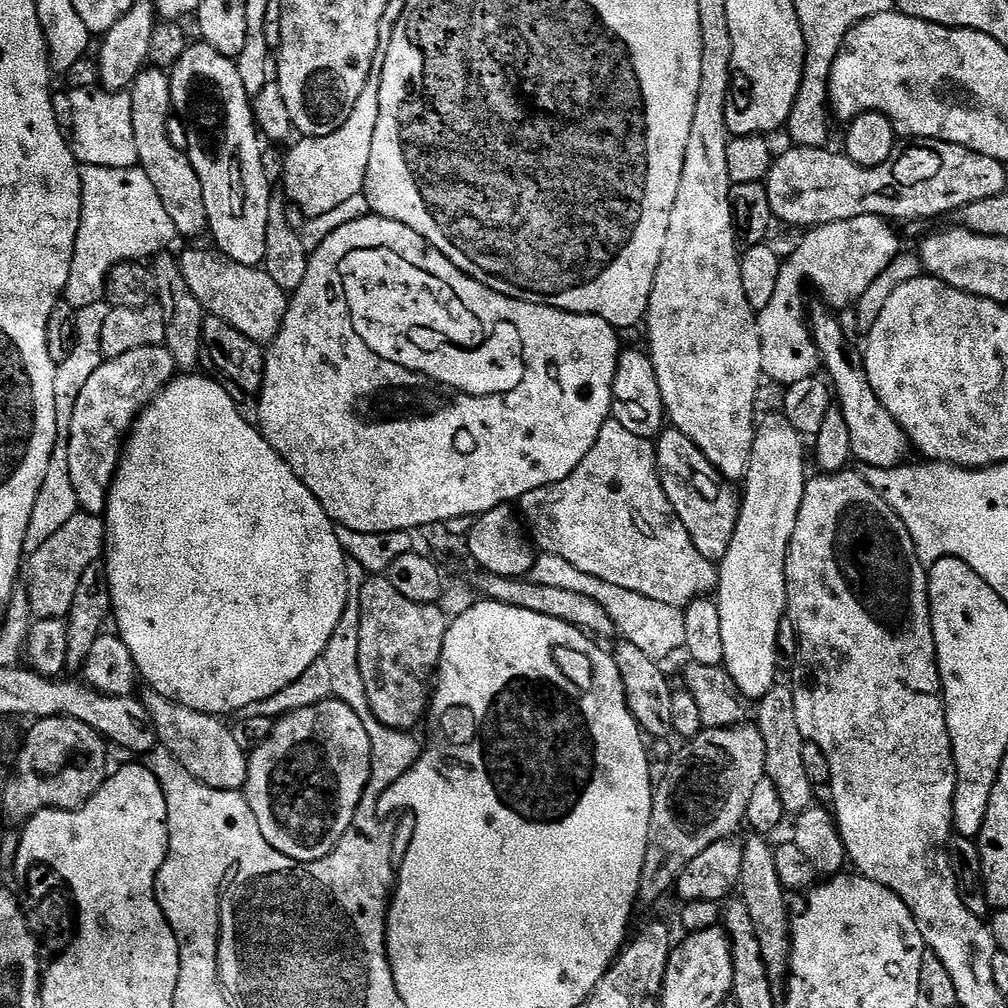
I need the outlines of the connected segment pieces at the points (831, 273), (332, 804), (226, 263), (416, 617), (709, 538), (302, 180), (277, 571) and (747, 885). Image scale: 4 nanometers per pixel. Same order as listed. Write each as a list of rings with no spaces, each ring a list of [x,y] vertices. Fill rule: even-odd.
[[[863,216],[857,220],[821,224],[805,235],[808,237],[797,246],[796,253],[789,260],[787,257],[783,261],[778,290],[774,290],[770,306],[766,306],[758,314],[762,338],[762,366],[769,381],[777,380],[781,386],[802,382],[816,376],[821,367],[820,351],[816,349],[806,323],[804,280],[809,280],[814,287],[820,288],[821,294],[825,296],[821,297],[833,305],[851,305],[860,300],[874,282],[874,278],[878,278],[882,270],[890,267],[902,251],[900,240],[892,228],[895,227],[882,216]]]
[[[321,702],[314,708],[303,708],[301,712],[289,712],[287,716],[279,717],[272,726],[272,733],[256,749],[251,749],[248,780],[242,792],[258,820],[263,838],[274,850],[303,863],[321,860],[336,849],[354,822],[372,776],[372,747],[366,738],[336,740],[344,724],[340,721],[339,710],[327,702]]]
[[[192,248],[189,252],[179,253],[180,269],[186,278],[186,286],[190,286],[194,298],[198,298],[207,315],[230,322],[230,326],[242,330],[246,338],[261,346],[271,344],[272,339],[280,333],[289,297],[263,267],[242,266],[209,248]]]
[[[372,574],[360,588],[360,641],[358,658],[360,659],[360,676],[364,680],[364,693],[372,707],[372,713],[391,728],[401,730],[415,729],[420,719],[425,719],[430,708],[430,697],[434,691],[434,681],[438,675],[444,639],[448,633],[450,616],[436,604],[419,604],[402,598],[398,590],[383,575]]]
[[[668,426],[661,431],[656,446],[656,465],[660,471],[660,481],[666,490],[666,498],[674,506],[678,518],[682,518],[682,526],[690,534],[694,546],[698,546],[698,554],[702,558],[718,562],[730,550],[730,538],[734,538],[736,523],[740,517],[740,501],[731,483],[710,463],[677,428]]]
[[[349,126],[340,128],[329,136],[310,136],[297,139],[291,145],[291,147],[293,146],[292,153],[284,160],[284,187],[282,188],[287,199],[292,204],[296,203],[295,207],[305,216],[311,218],[326,214],[329,210],[334,210],[334,206],[342,206],[342,202],[361,195],[368,177],[368,164],[371,162],[372,136],[373,129],[371,127]]]
[[[180,374],[173,378],[167,384],[163,391],[153,398],[151,404],[145,408],[135,419],[131,431],[126,436],[126,443],[123,445],[120,453],[120,461],[116,467],[116,474],[112,480],[112,485],[108,490],[107,511],[106,511],[106,567],[108,570],[108,589],[112,595],[112,611],[114,613],[114,624],[116,620],[115,631],[124,639],[130,654],[134,654],[137,673],[142,677],[143,683],[152,688],[158,694],[162,694],[167,700],[172,700],[175,704],[186,706],[195,712],[201,712],[207,716],[217,718],[228,718],[231,712],[243,713],[251,704],[256,704],[260,700],[270,698],[278,694],[286,686],[290,686],[295,680],[303,680],[309,672],[313,671],[312,664],[321,659],[338,622],[344,616],[346,610],[346,598],[348,597],[348,575],[346,566],[348,560],[343,546],[339,542],[337,534],[337,525],[328,517],[326,510],[314,498],[314,494],[294,474],[292,467],[282,459],[277,452],[266,442],[266,438],[261,434],[259,427],[255,423],[248,424],[248,420],[243,416],[241,409],[231,400],[230,394],[227,393],[225,385],[219,379],[207,380],[204,376],[197,374]]]
[[[752,834],[744,840],[742,874],[739,876],[740,898],[749,911],[750,922],[754,925],[758,946],[761,947],[762,960],[766,965],[767,977],[774,990],[785,987],[789,956],[792,953],[791,915],[786,904],[786,890],[775,869],[773,845],[768,844],[763,835]],[[750,837],[750,838],[749,838]],[[786,897],[786,898],[785,898]]]

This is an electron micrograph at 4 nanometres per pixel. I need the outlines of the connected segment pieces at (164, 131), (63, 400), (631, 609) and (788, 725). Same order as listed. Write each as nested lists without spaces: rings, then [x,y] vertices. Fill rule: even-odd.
[[[155,66],[145,67],[130,89],[132,98],[132,121],[134,122],[134,140],[138,146],[139,167],[154,182],[166,214],[176,223],[179,235],[200,236],[208,232],[206,202],[202,198],[202,182],[188,160],[183,147],[176,148],[172,136],[168,133],[168,119],[173,119],[172,82],[165,69]]]
[[[100,301],[91,306],[77,309],[75,318],[76,342],[70,355],[62,360],[56,368],[54,380],[55,417],[58,423],[54,454],[51,455],[50,467],[46,478],[43,479],[42,490],[38,494],[38,502],[35,503],[31,515],[30,526],[27,527],[26,538],[23,542],[25,555],[31,555],[42,546],[43,543],[62,530],[66,522],[80,510],[74,486],[70,478],[69,434],[71,415],[74,414],[74,406],[78,395],[92,374],[103,364],[106,357],[102,354],[101,338],[102,329],[111,312],[111,305],[107,301]]]
[[[540,552],[527,574],[527,579],[538,583],[539,586],[554,586],[555,589],[571,590],[573,593],[594,598],[614,619],[623,639],[638,646],[638,650],[644,651],[645,654],[650,654],[650,658],[657,662],[664,662],[667,656],[672,656],[684,648],[686,618],[680,608],[670,606],[666,602],[654,602],[654,598],[634,594],[634,590],[622,590],[622,586],[610,586],[610,582],[602,582],[602,578],[582,574],[578,566],[570,566],[570,562],[566,562],[566,558],[558,558],[558,554]]]
[[[777,682],[765,696],[758,701],[760,720],[758,727],[766,742],[766,779],[774,782],[782,798],[785,813],[795,814],[813,807],[814,787],[803,765],[805,739],[798,730],[798,714],[794,710],[794,694],[787,683]]]

